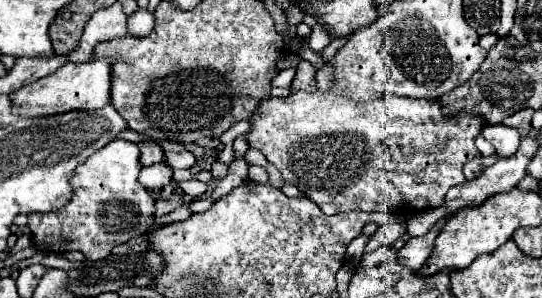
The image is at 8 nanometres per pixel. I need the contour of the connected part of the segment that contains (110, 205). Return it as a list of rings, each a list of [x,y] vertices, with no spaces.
[[[113,140],[85,164],[81,164],[71,178],[75,196],[69,204],[55,212],[31,214],[29,230],[33,232],[33,244],[39,252],[71,252],[79,250],[87,260],[101,260],[111,254],[113,246],[125,244],[127,240],[141,236],[153,224],[153,196],[137,180],[141,162],[139,146],[127,140]]]

